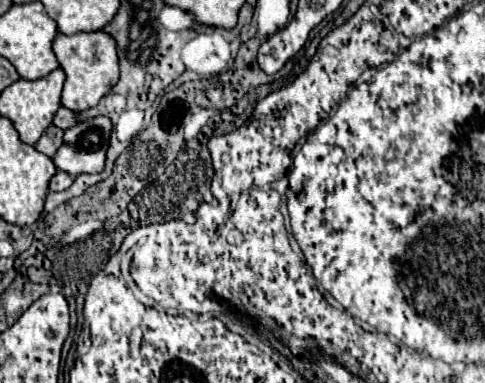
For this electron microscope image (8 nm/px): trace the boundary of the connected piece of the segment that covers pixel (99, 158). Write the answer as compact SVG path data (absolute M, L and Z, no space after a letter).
M92 117L76 123L64 133L64 143L56 151L56 167L70 173L100 173L106 165L106 151L110 147L112 121L110 117Z

